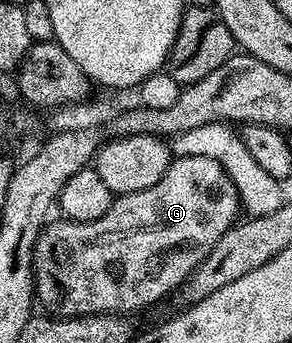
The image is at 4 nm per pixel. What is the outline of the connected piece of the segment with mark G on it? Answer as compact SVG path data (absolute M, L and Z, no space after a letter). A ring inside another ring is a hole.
M209 156L172 157L165 176L161 176L161 180L157 180L157 184L153 184L153 188L142 190L141 192L129 192L128 194L118 195L112 201L109 212L105 212L105 216L101 216L101 220L93 220L92 222L73 222L70 220L58 220L59 222L55 222L56 220L48 221L39 234L39 239L35 245L34 297L37 299L38 305L40 302L47 309L44 311L54 319L82 318L84 316L134 315L134 310L143 310L146 306L151 306L154 302L161 301L166 294L167 297L174 295L182 282L205 260L205 256L209 256L209 252L213 252L217 240L221 240L221 236L225 236L227 229L235 225L240 214L241 203L237 188L233 184L233 180L229 180L225 168L221 168L221 164L217 164L217 160L209 160Z

